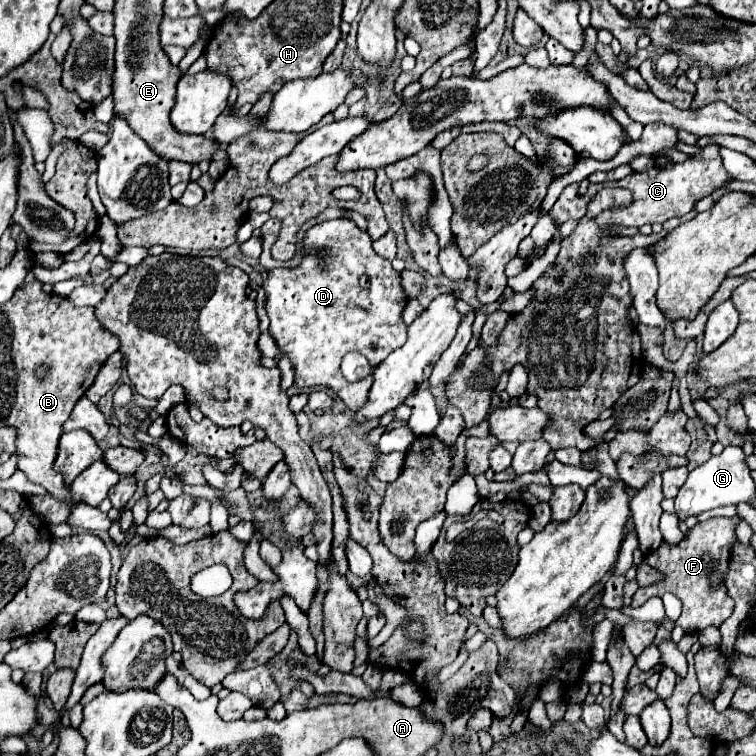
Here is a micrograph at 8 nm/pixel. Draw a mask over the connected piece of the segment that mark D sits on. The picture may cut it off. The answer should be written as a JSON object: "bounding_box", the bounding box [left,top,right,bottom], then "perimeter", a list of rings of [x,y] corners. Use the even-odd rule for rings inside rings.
{"bounding_box":[263,220,407,410],"perimeter":[[[327,220],[313,226],[305,234],[305,246],[309,246],[309,254],[303,258],[303,264],[297,268],[273,268],[269,270],[269,278],[263,282],[267,290],[267,314],[271,320],[269,332],[281,346],[281,350],[291,358],[295,366],[299,388],[309,386],[327,386],[331,388],[347,408],[359,410],[363,402],[367,402],[367,390],[371,388],[371,376],[361,378],[359,382],[347,382],[341,374],[339,362],[349,350],[357,350],[365,354],[371,366],[379,366],[393,350],[403,346],[407,338],[407,326],[403,324],[401,312],[407,304],[405,290],[401,286],[399,272],[393,270],[389,260],[383,260],[373,250],[373,240],[367,232],[359,230],[353,220]],[[367,274],[371,278],[369,288],[359,286],[359,276]]]}

